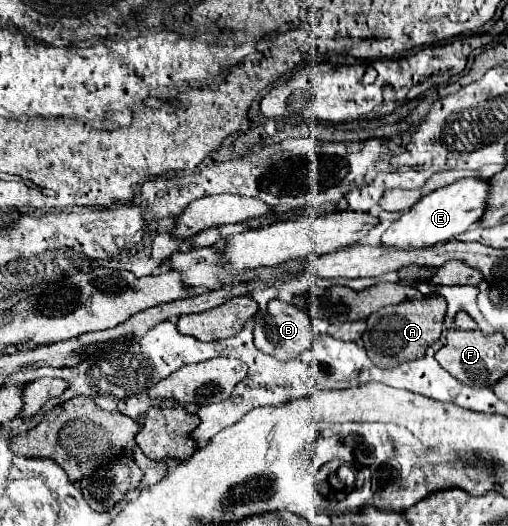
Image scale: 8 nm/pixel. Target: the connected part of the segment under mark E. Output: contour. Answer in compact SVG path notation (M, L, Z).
M462 179L448 187L432 191L384 231L382 247L414 251L414 249L428 249L428 247L444 245L446 241L452 241L454 237L464 233L472 223L480 219L486 205L486 191L488 191L486 179Z

